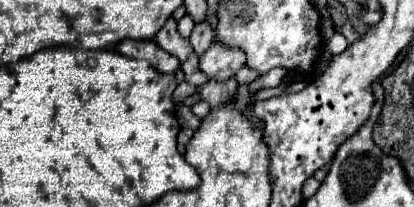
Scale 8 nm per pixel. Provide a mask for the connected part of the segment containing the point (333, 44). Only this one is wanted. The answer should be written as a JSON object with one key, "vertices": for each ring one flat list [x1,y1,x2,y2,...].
{"vertices":[[335,32,333,36,331,36,331,40,327,42,327,48,331,50,331,54,341,54,345,48,347,48,347,38,343,36,343,34,339,34,339,32]]}

